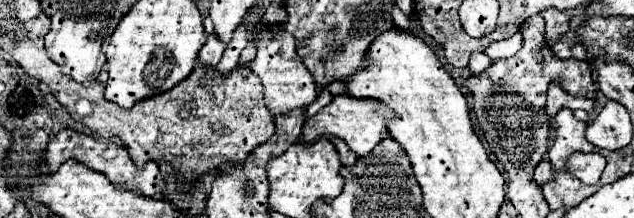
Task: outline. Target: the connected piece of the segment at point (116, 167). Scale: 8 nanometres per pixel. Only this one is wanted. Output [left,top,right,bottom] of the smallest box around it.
[44,129,166,197]

